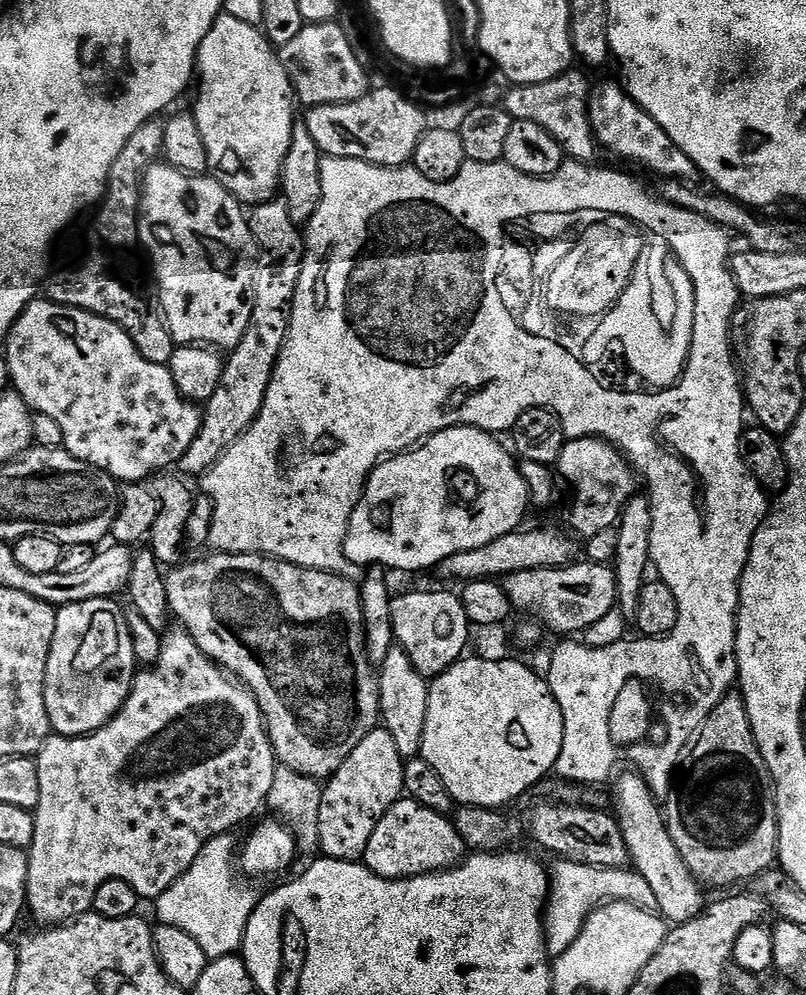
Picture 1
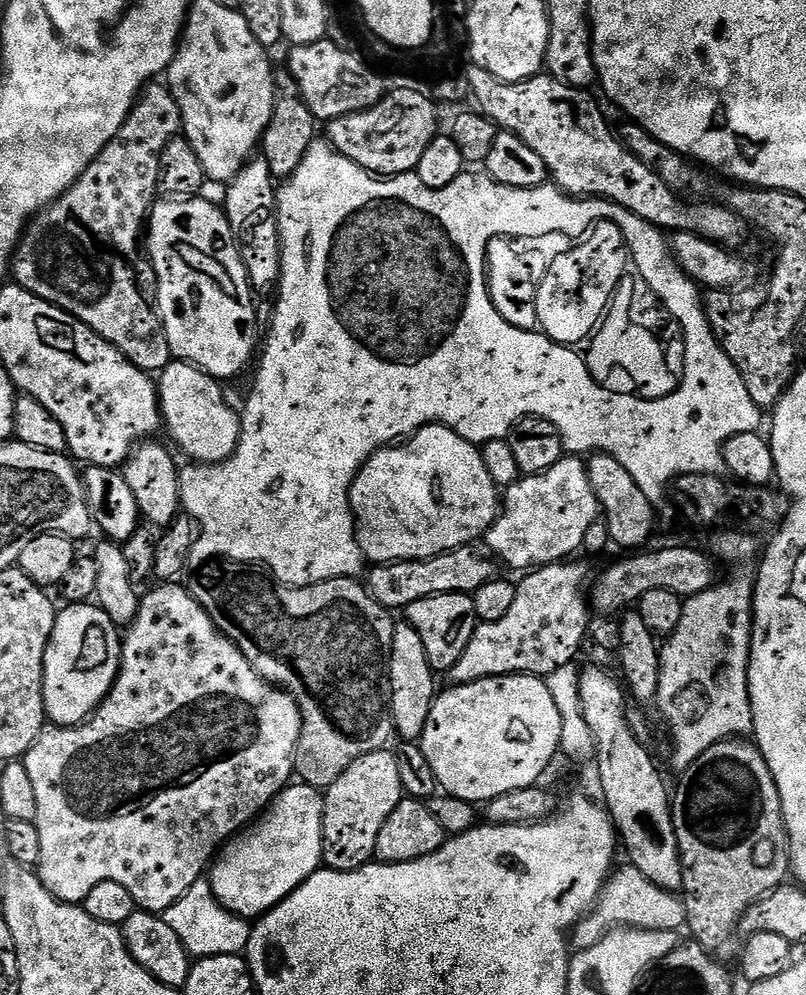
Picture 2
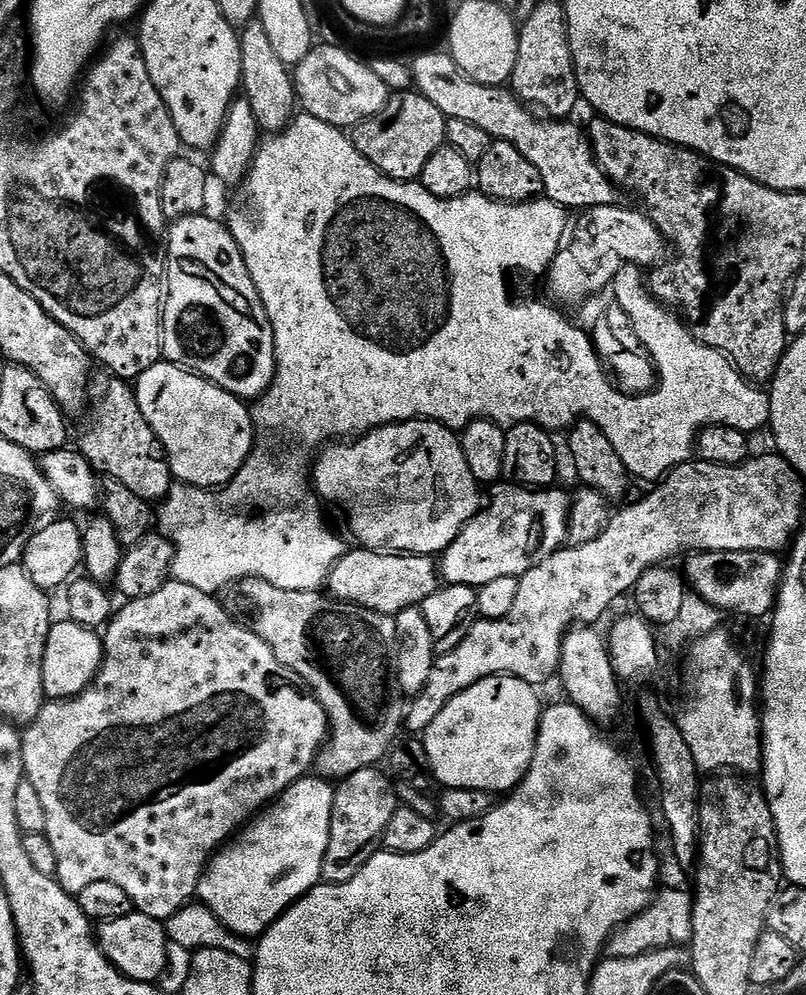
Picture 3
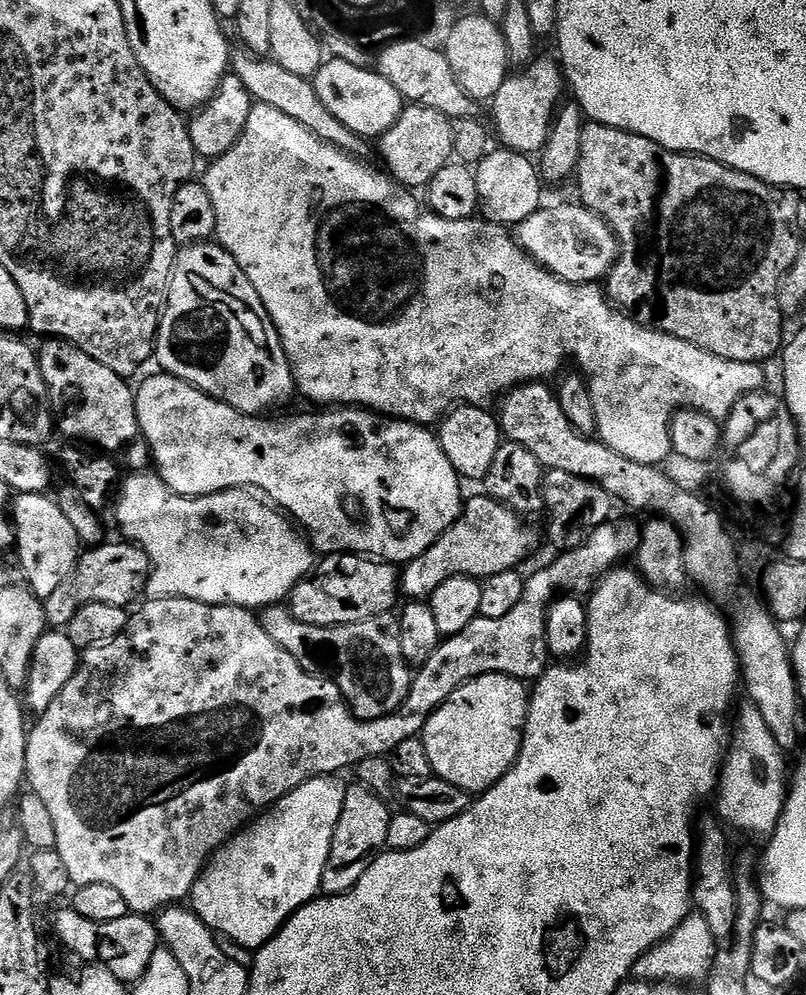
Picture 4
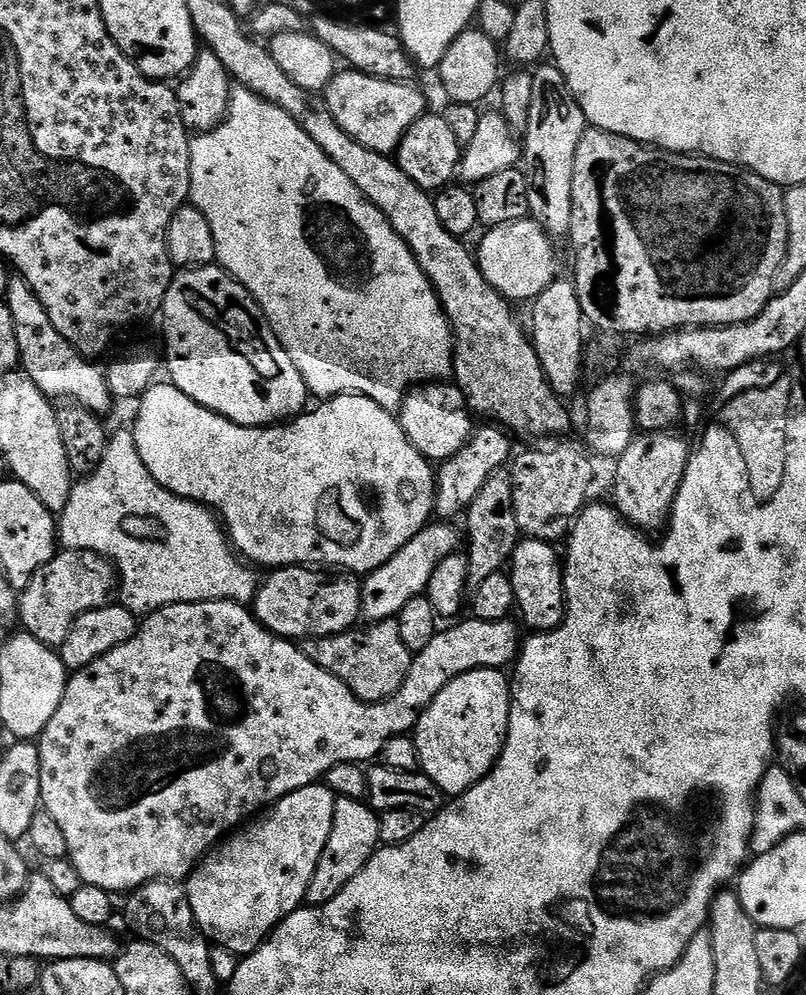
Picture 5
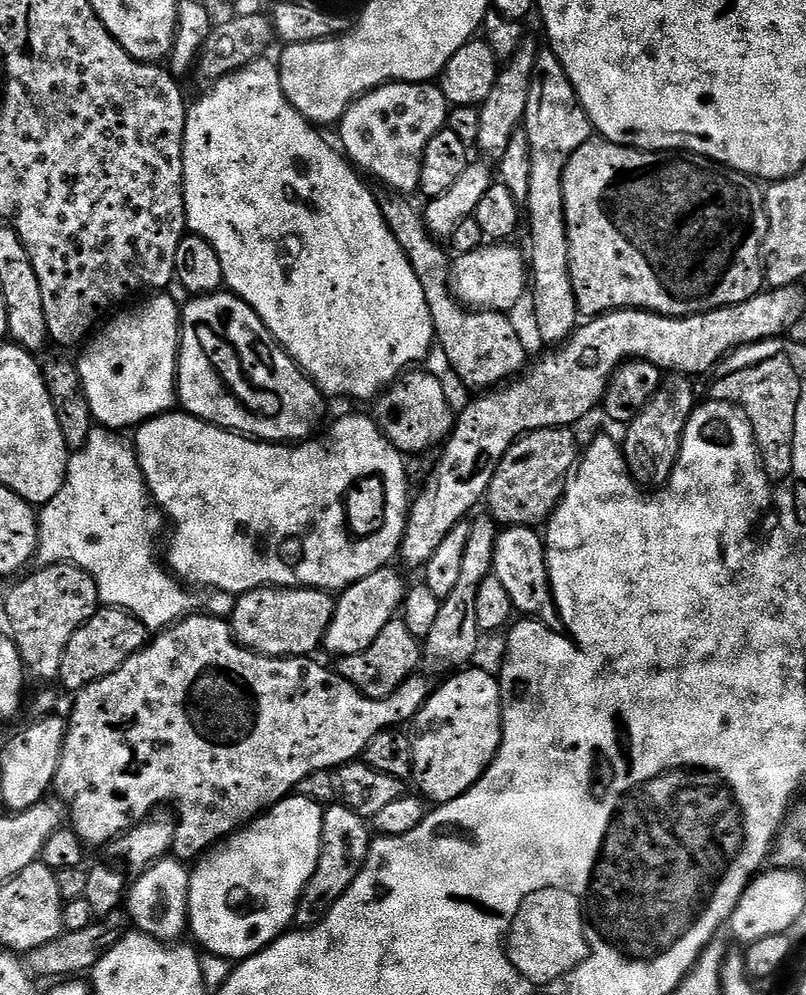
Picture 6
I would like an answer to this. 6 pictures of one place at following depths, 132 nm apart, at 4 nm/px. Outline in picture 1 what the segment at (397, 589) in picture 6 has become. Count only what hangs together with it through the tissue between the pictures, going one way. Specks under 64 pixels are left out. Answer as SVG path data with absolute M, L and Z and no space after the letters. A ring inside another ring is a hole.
M595 436L568 440L565 443L558 461L558 475L567 487L569 484L576 491L570 528L580 538L591 538L594 534L602 534L602 530L616 528L625 506L638 492L637 473L625 460L623 452L607 440Z

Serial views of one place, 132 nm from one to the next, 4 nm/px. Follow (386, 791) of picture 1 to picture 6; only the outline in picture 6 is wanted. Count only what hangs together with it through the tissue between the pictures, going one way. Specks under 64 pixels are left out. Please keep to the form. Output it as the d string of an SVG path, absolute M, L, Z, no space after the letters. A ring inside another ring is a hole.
M337 802L324 808L318 866L310 882L304 887L304 895L300 897L300 904L296 907L295 923L300 928L311 928L312 925L317 924L332 909L332 904L338 902L342 894L346 894L346 890L352 885L354 878L358 878L366 862L373 839L369 821L354 810L350 810L347 804Z

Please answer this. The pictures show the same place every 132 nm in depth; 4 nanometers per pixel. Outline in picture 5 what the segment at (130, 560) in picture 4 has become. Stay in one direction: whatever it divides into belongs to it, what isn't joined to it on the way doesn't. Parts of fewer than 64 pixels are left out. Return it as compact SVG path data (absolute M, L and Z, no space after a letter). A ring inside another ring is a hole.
M60 550L56 557L46 566L36 571L28 587L23 589L18 596L18 613L24 623L23 631L29 636L38 638L48 648L59 649L62 642L66 642L66 634L70 634L70 626L82 614L90 610L105 608L113 603L118 596L118 569L106 556L99 556L97 552L82 552L79 550Z

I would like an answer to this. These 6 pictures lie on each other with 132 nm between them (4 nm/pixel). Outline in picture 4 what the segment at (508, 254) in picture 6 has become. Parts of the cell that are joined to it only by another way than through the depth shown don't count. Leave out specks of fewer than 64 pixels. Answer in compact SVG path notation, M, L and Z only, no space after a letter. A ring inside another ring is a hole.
M578 202L542 206L526 222L517 225L516 237L521 248L537 264L542 265L563 283L577 286L588 286L588 283L598 279L601 281L616 263L619 256L619 240L613 229L598 213L590 211L589 208Z

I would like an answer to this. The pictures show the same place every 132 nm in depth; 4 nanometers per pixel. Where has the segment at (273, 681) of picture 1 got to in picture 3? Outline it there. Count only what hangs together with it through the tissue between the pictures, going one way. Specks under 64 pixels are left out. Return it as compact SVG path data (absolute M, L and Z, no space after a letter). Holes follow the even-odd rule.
M265 580L243 581L238 591L240 597L230 604L235 619L258 634L278 662L311 691L328 716L329 733L316 756L315 775L322 780L339 782L350 778L350 774L358 774L358 770L377 767L391 752L406 720L405 705L400 705L402 693L394 679L395 619L353 604L339 603L320 592L278 590L278 586L270 586Z

